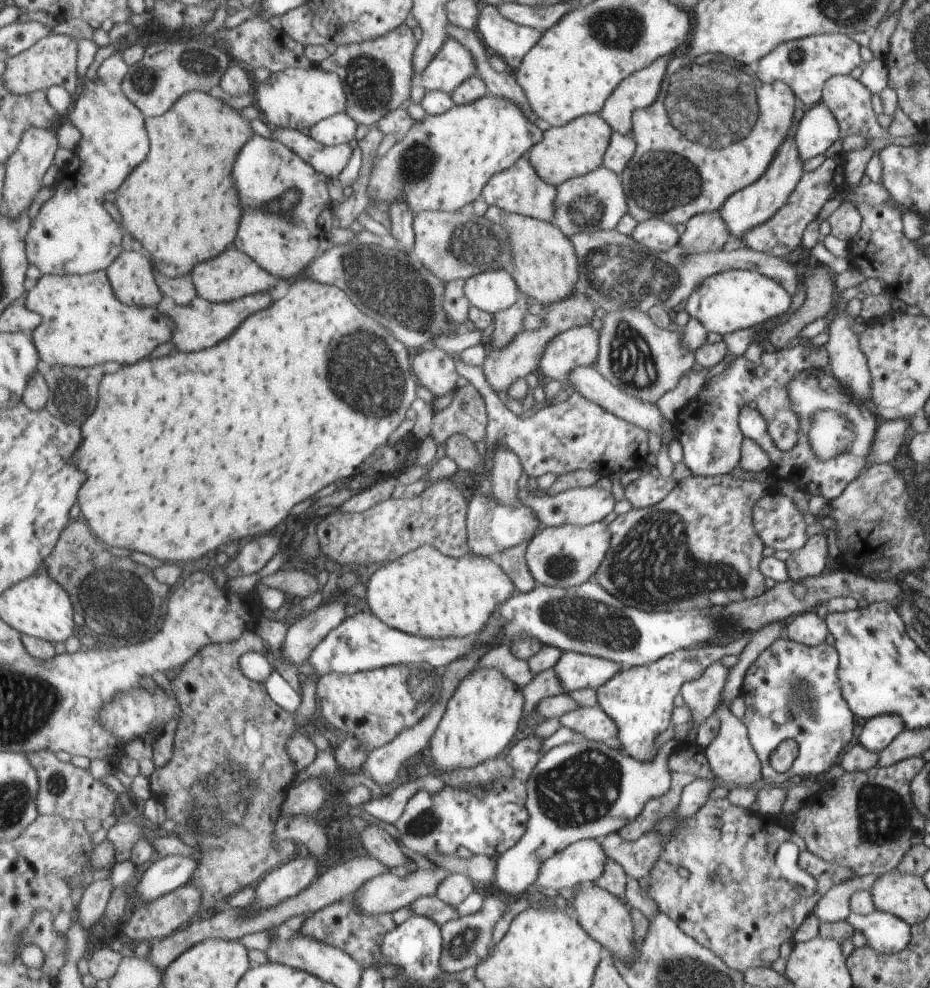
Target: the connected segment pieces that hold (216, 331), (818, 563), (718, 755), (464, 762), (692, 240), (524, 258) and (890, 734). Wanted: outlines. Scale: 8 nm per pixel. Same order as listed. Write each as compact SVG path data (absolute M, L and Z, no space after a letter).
M270 292L252 294L228 303L210 302L210 300L199 296L190 306L178 304L167 313L176 322L176 336L173 340L176 350L172 353L176 351L198 352L219 345L220 342L230 338L253 314L258 314L262 310L274 306L274 304L276 304L276 301L272 301Z
M819 533L811 536L802 549L790 553L786 560L787 570L795 583L826 572L824 568L826 568L828 544L826 544L824 534Z
M720 704L713 712L720 721L720 730L716 738L702 748L707 755L707 761L710 763L711 771L716 776L718 784L731 786L751 786L754 782L760 782L760 758L756 754L748 736L748 728L742 719L735 717L730 713L729 706Z
M475 668L462 678L456 692L446 705L446 712L436 726L424 753L432 768L440 772L458 769L476 769L484 762L502 756L502 752L515 740L514 734L525 713L526 698L502 670Z
M719 210L704 214L696 214L686 222L683 241L680 246L686 252L716 252L722 249L731 237L728 224Z
M514 212L504 213L502 224L508 231L508 238L511 239L514 261L510 271L521 295L525 298L534 298L534 300L538 300L540 304L546 306L554 304L554 302L560 302L560 300L564 300L564 298L568 298L576 292L581 279L578 271L578 258L574 251L574 245L558 226L554 226L551 222L526 217Z
M896 714L874 716L862 726L858 742L872 752L881 753L903 730L904 722Z

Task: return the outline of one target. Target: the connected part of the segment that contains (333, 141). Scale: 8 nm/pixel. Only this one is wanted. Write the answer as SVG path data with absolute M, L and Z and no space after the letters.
M346 111L316 124L311 128L311 135L329 147L349 144L356 139L358 125L360 124Z

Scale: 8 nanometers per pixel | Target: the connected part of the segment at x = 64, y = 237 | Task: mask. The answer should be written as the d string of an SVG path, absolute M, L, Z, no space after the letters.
M124 49L118 54L106 59L98 70L98 78L87 80L84 92L76 100L71 111L71 121L80 128L84 138L73 165L61 170L57 179L55 195L47 200L40 209L34 221L31 233L28 235L28 256L43 275L87 275L107 271L124 254L124 241L127 236L123 224L112 218L106 210L106 194L117 193L120 186L126 184L128 177L142 164L150 154L152 140L146 119L138 106L124 92L124 82L128 78L130 65L125 61Z

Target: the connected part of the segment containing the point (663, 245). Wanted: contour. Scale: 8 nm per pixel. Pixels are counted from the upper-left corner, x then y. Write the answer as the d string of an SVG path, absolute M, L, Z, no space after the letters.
M652 217L637 223L631 236L643 247L663 252L675 248L680 234L676 232L674 225L667 223L663 218Z

